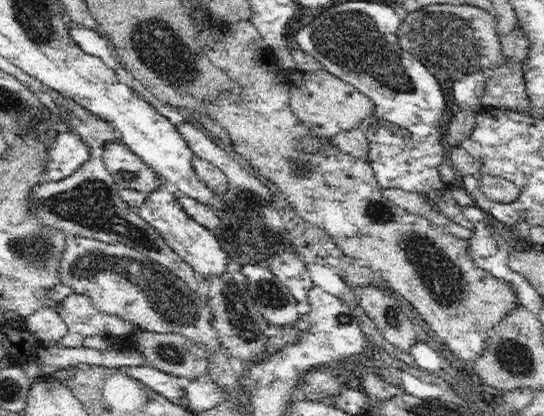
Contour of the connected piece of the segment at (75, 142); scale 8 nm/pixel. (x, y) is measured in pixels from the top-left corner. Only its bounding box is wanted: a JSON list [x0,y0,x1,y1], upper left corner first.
[46,129,90,182]

